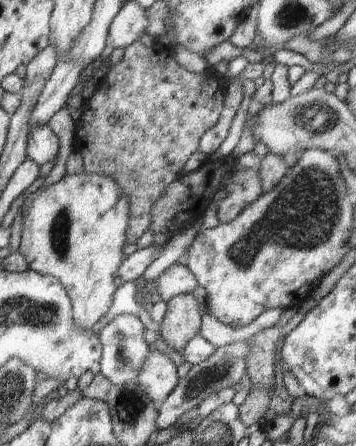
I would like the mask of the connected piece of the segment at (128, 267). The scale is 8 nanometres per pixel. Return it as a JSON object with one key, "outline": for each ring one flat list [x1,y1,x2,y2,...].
{"outline":[[151,245,145,249,137,249,129,256,125,256,121,265,117,269,115,287,123,286,125,282,134,282,141,278,145,270,154,259,163,251,164,246]]}

